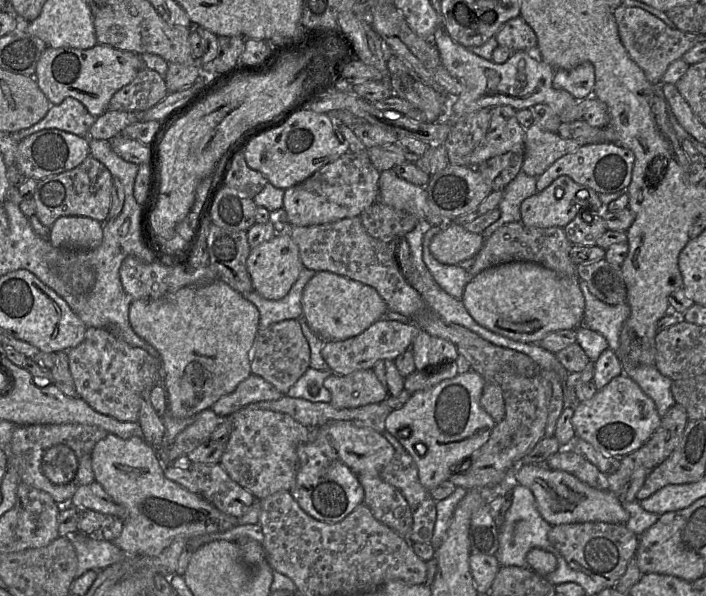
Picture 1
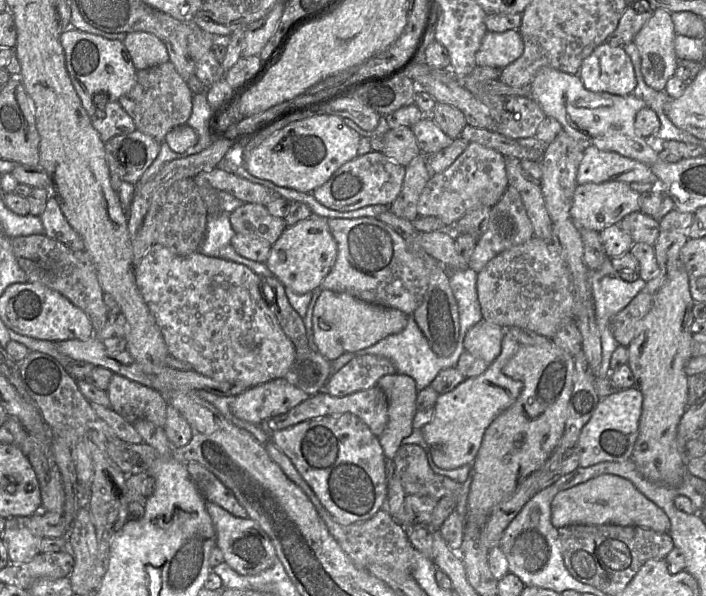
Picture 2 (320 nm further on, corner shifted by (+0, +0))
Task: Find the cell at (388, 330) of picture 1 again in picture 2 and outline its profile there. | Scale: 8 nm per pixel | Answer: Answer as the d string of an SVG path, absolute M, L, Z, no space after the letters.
M356 355L326 383L325 391L335 397L343 397L376 386L384 375L397 373L394 364L387 358L372 355Z

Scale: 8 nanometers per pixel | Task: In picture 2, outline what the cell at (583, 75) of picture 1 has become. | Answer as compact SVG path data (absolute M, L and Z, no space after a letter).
M608 41L597 46L583 60L578 75L584 87L596 93L626 96L637 84L629 55L623 47L611 46Z

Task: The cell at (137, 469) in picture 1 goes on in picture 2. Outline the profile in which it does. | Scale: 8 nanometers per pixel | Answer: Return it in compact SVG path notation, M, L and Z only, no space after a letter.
M206 501L205 506L216 532L215 547L221 550L223 560L230 568L241 575L253 576L271 567L277 558L275 549L257 522L236 517L213 502Z

